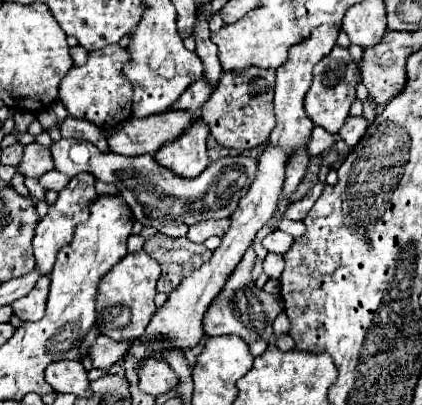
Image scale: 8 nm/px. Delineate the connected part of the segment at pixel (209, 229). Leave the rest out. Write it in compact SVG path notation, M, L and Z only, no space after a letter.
M219 219L219 221L199 221L199 223L195 223L195 225L189 227L187 237L189 237L193 243L203 243L203 241L209 239L211 235L223 237L223 233L227 233L229 225L231 225L229 219Z

